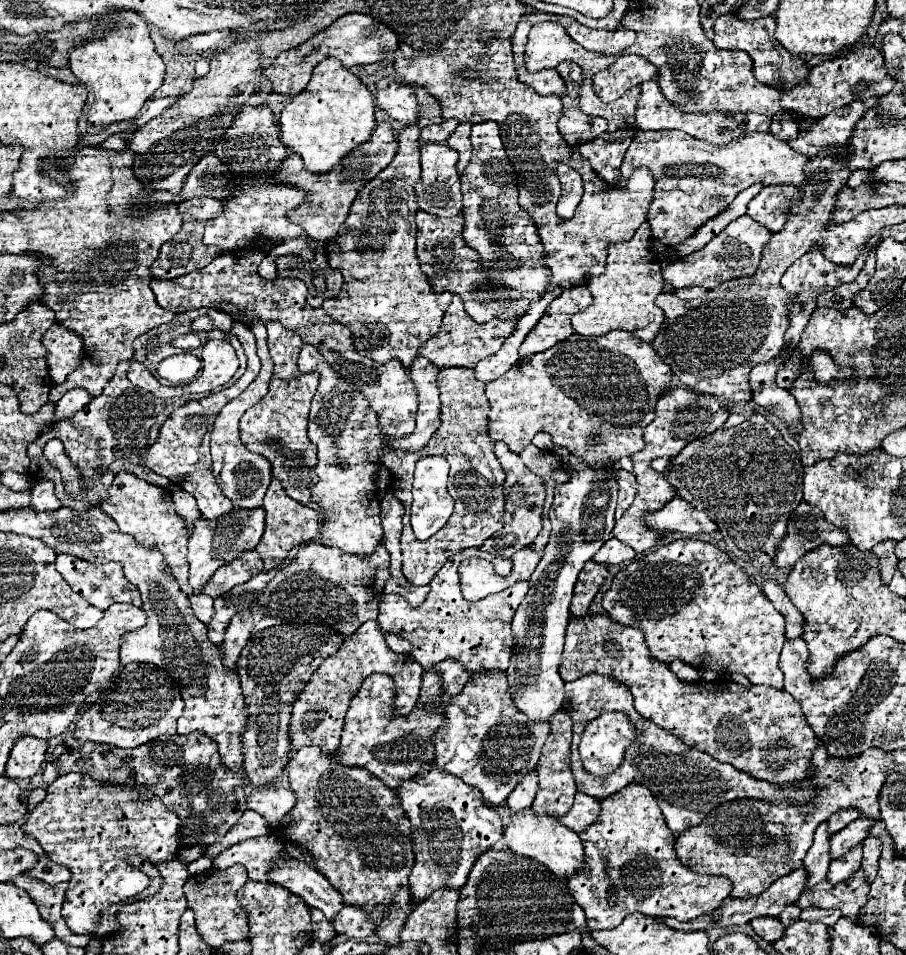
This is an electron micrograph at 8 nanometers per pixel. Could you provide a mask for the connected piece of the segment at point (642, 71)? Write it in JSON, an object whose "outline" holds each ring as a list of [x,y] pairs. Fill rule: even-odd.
{"outline":[[[620,56],[610,68],[594,76],[594,88],[604,102],[612,102],[620,98],[624,90],[628,90],[628,84],[632,86],[638,82],[646,82],[654,76],[656,66],[648,64],[648,60],[644,60],[642,56]]]}

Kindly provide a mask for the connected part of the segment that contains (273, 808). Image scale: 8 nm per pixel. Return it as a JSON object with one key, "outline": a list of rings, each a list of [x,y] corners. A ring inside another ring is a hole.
{"outline":[[[254,788],[248,794],[248,808],[264,816],[272,830],[278,828],[284,814],[294,806],[294,792],[290,788]]]}

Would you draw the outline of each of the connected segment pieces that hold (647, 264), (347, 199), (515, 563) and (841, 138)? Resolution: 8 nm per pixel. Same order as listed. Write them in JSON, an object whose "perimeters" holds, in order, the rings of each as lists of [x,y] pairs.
{"perimeters":[[[[644,222],[632,240],[610,244],[606,272],[602,276],[592,278],[586,286],[592,292],[592,304],[572,316],[572,328],[582,336],[604,336],[612,330],[628,330],[636,338],[644,342],[652,342],[660,330],[664,320],[662,310],[656,306],[656,296],[664,288],[664,280],[660,280],[660,260],[652,256],[648,238],[652,238],[648,222]]],[[[380,122],[374,130],[372,140],[368,140],[368,144],[362,144],[360,148],[356,148],[356,152],[352,152],[352,156],[346,156],[340,162],[340,168],[336,168],[336,172],[328,172],[328,176],[312,176],[312,172],[304,172],[300,156],[296,156],[288,148],[284,148],[282,166],[276,170],[278,180],[284,184],[290,184],[290,186],[296,186],[296,188],[304,188],[308,192],[308,204],[300,206],[296,212],[292,212],[292,220],[296,220],[296,224],[300,224],[310,238],[314,238],[318,242],[332,240],[336,236],[340,224],[348,216],[350,204],[354,202],[356,194],[364,188],[364,184],[368,180],[372,180],[380,170],[384,170],[394,160],[396,152],[398,152],[398,138],[388,122]]],[[[532,546],[518,550],[518,552],[510,558],[510,560],[512,560],[512,572],[510,572],[510,576],[508,576],[508,578],[510,578],[510,584],[514,584],[514,582],[518,582],[518,580],[530,580],[530,576],[532,576],[532,572],[534,572],[534,568],[538,566],[540,558],[542,558],[542,552],[534,550]]],[[[854,100],[852,104],[832,112],[826,118],[802,118],[800,126],[804,128],[804,134],[798,134],[796,138],[788,140],[788,144],[790,148],[808,158],[816,158],[820,150],[834,150],[836,160],[848,164],[852,160],[850,140],[864,112],[864,102]]]]}

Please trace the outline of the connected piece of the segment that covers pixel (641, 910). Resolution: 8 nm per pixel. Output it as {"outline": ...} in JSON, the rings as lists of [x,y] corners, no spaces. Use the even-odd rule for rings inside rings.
{"outline":[[[630,784],[620,792],[602,800],[600,818],[580,832],[580,840],[584,844],[584,868],[568,880],[568,888],[586,914],[586,926],[590,930],[614,928],[628,914],[644,914],[644,916],[672,916],[680,922],[690,922],[702,914],[710,914],[720,906],[720,902],[732,892],[732,882],[724,876],[710,876],[694,872],[686,868],[674,852],[674,834],[666,826],[662,810],[652,796],[652,792],[644,784]]]}

